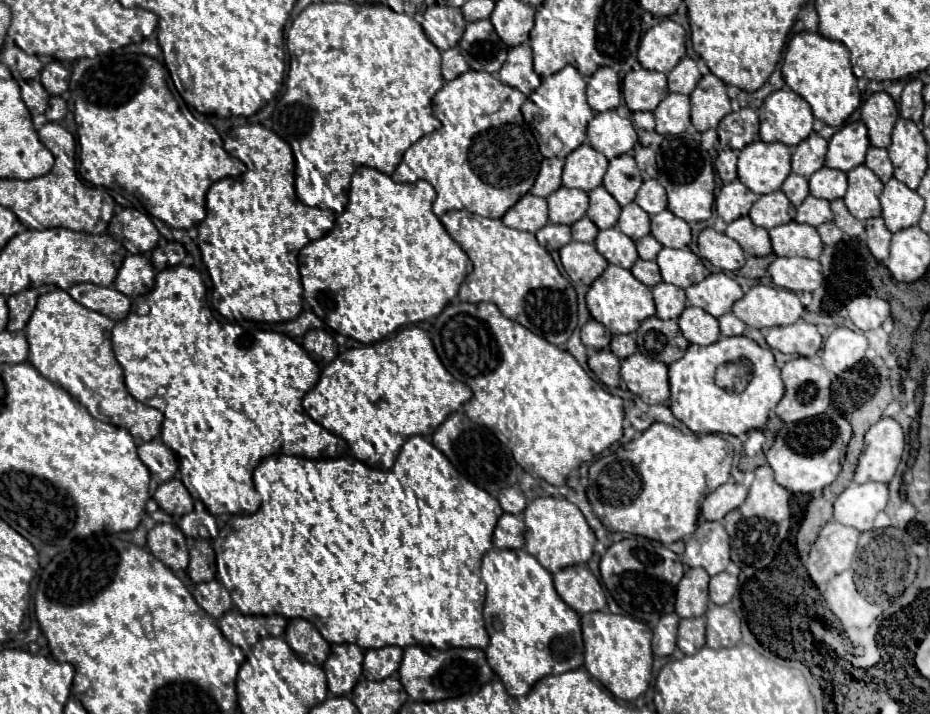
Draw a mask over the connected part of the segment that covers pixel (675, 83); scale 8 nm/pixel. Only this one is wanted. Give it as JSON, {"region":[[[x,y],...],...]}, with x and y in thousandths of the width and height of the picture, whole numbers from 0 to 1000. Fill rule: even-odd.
{"region":[[[735,80],[720,102],[718,102],[718,125],[727,127],[727,130],[735,130],[742,133],[748,122],[748,116],[753,113],[753,99],[746,83]]]}

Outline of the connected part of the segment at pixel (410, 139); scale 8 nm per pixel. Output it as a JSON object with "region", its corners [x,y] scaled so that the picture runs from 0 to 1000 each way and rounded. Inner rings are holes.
{"region":[[[338,4],[331,7],[316,29],[309,46],[308,66],[312,78],[310,92],[310,106],[308,109],[305,133],[301,136],[297,155],[292,161],[292,181],[303,192],[316,192],[312,203],[317,221],[317,268],[320,279],[333,290],[344,290],[344,293],[355,293],[361,298],[368,298],[372,284],[374,284],[374,268],[376,268],[376,248],[378,242],[394,231],[402,234],[406,239],[415,239],[415,245],[422,245],[426,231],[432,225],[434,211],[447,200],[454,189],[465,186],[467,181],[473,181],[473,169],[465,158],[465,136],[467,130],[477,119],[477,108],[473,102],[473,71],[460,57],[460,52],[454,43],[454,35],[437,21],[437,18],[426,18],[417,7],[404,7],[404,4]]]}

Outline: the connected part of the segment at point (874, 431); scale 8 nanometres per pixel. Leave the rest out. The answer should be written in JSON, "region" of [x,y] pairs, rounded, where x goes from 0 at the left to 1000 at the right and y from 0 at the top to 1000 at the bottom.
{"region":[[[948,584],[931,606],[931,632],[925,637],[920,676],[957,676],[972,634],[972,604],[959,584]]]}

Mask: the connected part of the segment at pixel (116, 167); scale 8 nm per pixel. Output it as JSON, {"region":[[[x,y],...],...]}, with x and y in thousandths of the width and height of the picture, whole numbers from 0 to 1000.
{"region":[[[114,74],[112,83],[108,85],[108,91],[99,94],[99,97],[90,105],[90,111],[88,111],[88,116],[86,116],[84,127],[82,127],[82,130],[84,130],[84,136],[82,136],[83,197],[86,206],[84,242],[92,256],[120,265],[120,268],[125,268],[125,270],[129,270],[129,273],[135,270],[133,276],[138,276],[146,293],[151,293],[151,296],[155,296],[155,298],[159,298],[159,301],[163,301],[163,304],[170,304],[172,310],[181,312],[183,318],[187,318],[187,321],[204,321],[204,318],[215,315],[215,312],[219,310],[219,304],[222,304],[222,268],[226,265],[226,259],[232,256],[232,254],[237,254],[237,251],[241,251],[241,248],[256,248],[256,245],[260,245],[260,242],[265,239],[265,231],[262,231],[258,223],[254,223],[254,220],[249,220],[249,217],[245,217],[245,214],[241,211],[240,195],[229,176],[223,179],[222,175],[224,174],[211,167],[204,154],[194,153],[187,133],[183,130],[183,125],[181,125],[181,119],[178,119],[176,102],[178,102],[176,91],[170,88],[168,83],[159,80],[159,77]]]}

